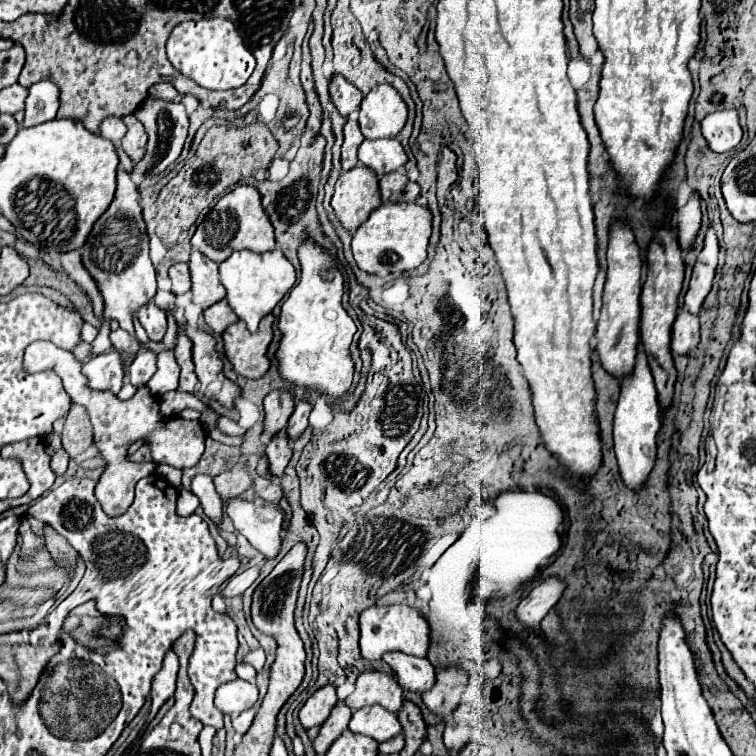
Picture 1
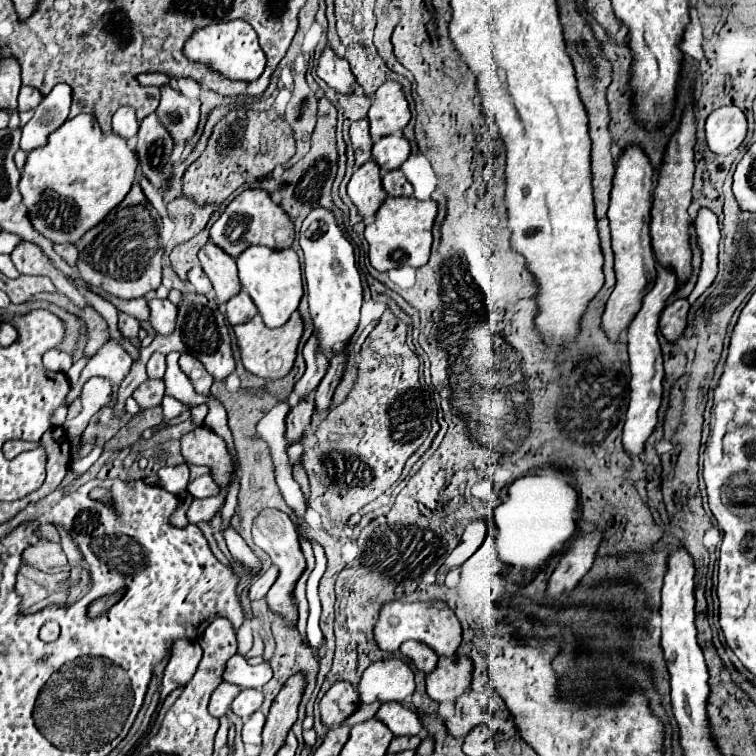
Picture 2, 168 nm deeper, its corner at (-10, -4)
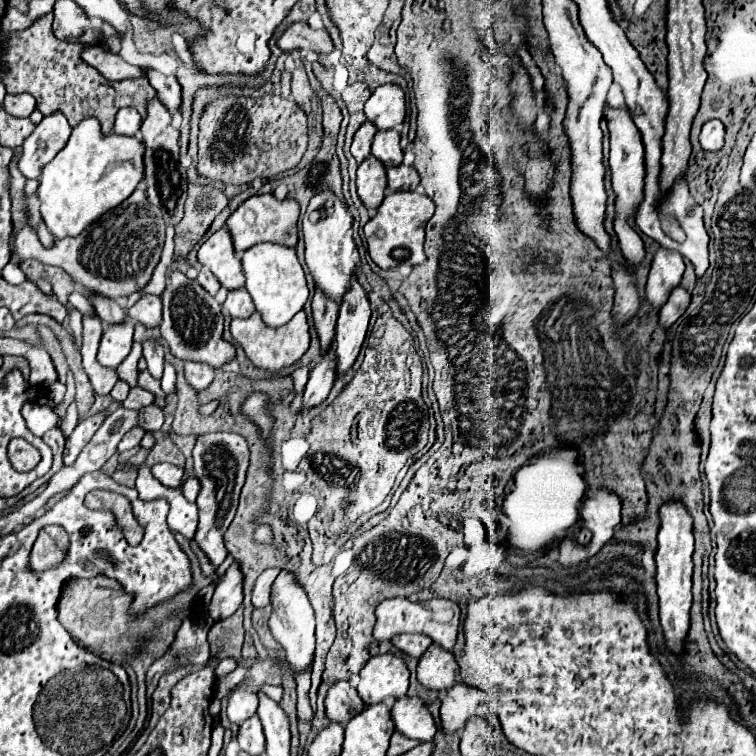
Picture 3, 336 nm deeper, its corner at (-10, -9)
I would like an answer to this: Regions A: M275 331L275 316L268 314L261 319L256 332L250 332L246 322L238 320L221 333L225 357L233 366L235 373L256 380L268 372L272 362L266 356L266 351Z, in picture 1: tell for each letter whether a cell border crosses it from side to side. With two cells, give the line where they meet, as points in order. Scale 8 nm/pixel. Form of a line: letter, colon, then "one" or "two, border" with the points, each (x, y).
A: one

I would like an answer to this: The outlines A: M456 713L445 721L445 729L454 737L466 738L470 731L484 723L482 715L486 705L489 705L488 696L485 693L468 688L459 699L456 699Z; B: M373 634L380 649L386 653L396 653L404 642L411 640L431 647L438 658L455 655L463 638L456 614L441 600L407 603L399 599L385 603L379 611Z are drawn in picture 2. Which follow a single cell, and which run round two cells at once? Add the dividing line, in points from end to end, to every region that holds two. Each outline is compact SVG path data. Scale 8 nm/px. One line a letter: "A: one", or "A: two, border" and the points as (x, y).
A: one
B: one

